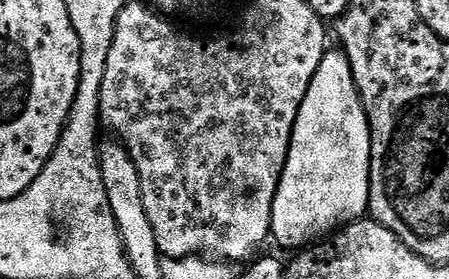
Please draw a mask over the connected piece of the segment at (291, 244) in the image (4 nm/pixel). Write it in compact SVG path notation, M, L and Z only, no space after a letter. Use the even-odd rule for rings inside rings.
M347 70L341 72L340 84L313 83L310 102L301 106L294 122L288 161L282 170L278 190L274 194L270 233L271 239L276 239L284 248L303 250L331 236L333 231L341 226L361 219L368 212L372 131L368 125L364 103L360 101L354 74Z

